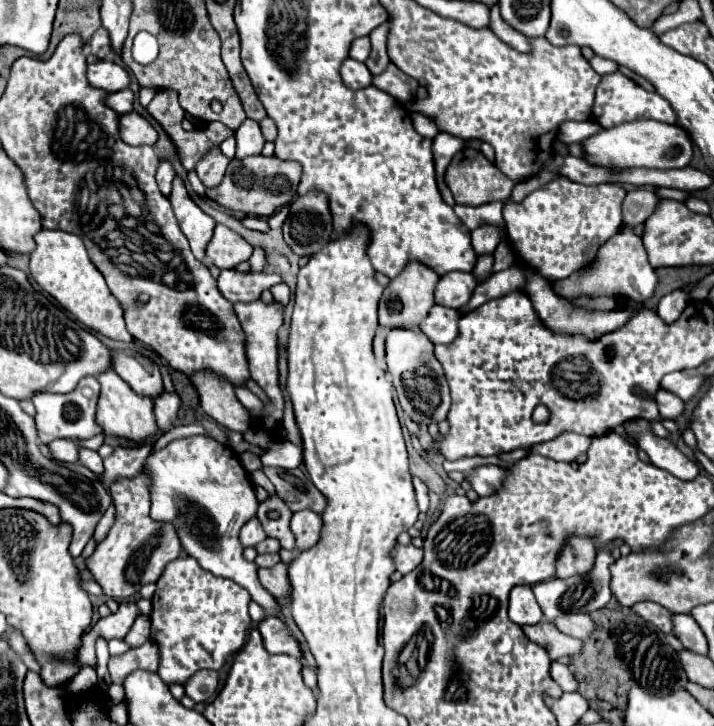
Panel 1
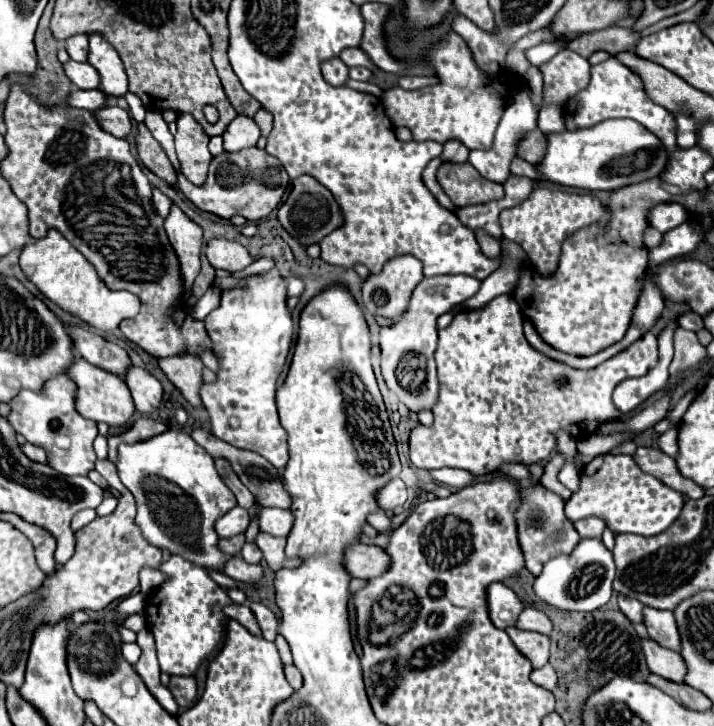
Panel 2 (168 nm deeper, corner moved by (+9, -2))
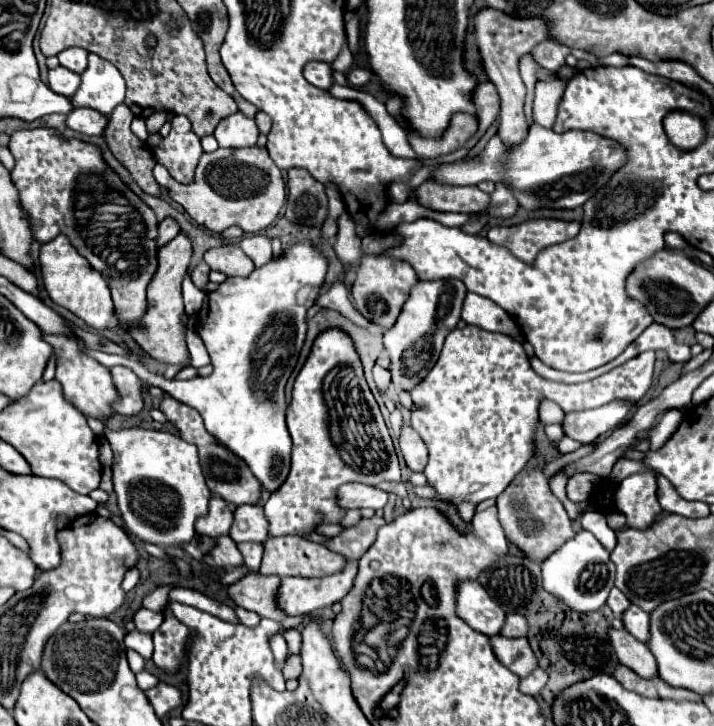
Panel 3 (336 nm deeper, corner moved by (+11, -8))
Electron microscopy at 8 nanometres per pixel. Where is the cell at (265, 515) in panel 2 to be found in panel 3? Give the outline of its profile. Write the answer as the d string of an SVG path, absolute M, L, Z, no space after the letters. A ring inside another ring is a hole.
M239 506L235 510L235 522L229 536L239 542L265 542L269 536L269 520L265 518L261 506Z

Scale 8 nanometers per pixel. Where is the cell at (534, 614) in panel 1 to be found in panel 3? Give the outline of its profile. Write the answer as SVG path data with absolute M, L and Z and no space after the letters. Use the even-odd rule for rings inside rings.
M461 582L457 586L457 614L481 634L495 636L505 624L505 610L489 598L487 590L475 582Z

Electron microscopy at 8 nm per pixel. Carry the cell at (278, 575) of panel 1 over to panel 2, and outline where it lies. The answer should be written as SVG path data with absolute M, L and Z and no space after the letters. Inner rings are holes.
M235 554L231 558L227 558L227 562L223 564L223 574L227 574L229 578L237 580L237 582L245 582L245 584L253 584L261 580L263 568L259 564L247 564L243 560L241 554Z

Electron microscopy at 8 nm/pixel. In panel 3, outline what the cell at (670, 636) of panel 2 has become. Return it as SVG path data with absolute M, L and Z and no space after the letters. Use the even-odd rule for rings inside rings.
M631 606L623 616L621 616L625 630L631 632L637 640L649 642L649 614L643 612L639 606Z

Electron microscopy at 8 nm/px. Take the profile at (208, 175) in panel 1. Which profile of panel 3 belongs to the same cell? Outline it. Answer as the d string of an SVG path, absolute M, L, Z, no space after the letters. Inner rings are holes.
M173 116L169 136L163 138L161 146L153 148L153 158L181 184L193 182L193 170L197 168L201 154L201 140L193 134L191 122L185 116Z

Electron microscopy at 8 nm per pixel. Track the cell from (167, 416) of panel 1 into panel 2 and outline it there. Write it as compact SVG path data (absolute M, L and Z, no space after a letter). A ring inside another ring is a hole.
M137 366L127 368L125 382L131 390L135 408L141 414L151 414L159 406L161 396L163 396L163 388L161 388L159 380L155 376L151 376L147 370L137 368Z

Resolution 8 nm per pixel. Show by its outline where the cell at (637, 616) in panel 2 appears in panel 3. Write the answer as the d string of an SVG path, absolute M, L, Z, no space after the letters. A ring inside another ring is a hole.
M617 588L611 590L607 604L609 604L609 608L613 610L613 614L615 614L617 618L621 618L621 614L631 606L631 602L627 600L627 596L625 596L621 590L617 590Z

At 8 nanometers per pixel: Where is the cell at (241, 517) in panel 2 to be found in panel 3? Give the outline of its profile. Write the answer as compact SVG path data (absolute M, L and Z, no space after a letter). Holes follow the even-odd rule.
M213 496L209 502L209 514L197 520L197 532L211 536L211 538L219 538L219 536L227 536L233 524L233 510L229 508L229 504L221 498L221 496Z

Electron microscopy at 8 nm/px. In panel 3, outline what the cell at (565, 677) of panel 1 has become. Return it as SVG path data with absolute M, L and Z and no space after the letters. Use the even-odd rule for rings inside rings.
M537 668L537 670L533 670L527 678L523 678L523 680L521 680L519 690L521 690L521 692L525 692L525 694L535 696L535 694L539 694L539 692L541 692L541 688L543 688L547 682L549 682L549 674L545 674L545 670Z

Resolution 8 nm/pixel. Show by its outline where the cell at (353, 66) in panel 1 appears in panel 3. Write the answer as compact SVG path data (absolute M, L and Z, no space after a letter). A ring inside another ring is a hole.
M309 62L303 68L303 74L317 88L329 90L333 86L333 68L327 62Z

